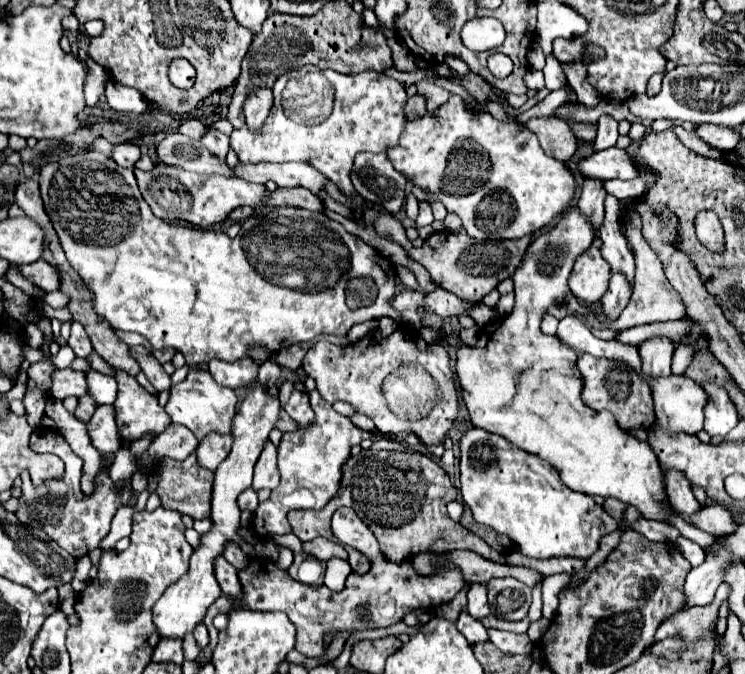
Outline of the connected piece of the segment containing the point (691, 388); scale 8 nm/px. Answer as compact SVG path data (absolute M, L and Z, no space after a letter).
M642 376L646 384L652 390L654 400L654 412L656 412L656 424L670 434L698 434L702 430L704 420L704 404L706 404L706 392L700 384L686 376L666 376L662 380L650 380L650 376Z

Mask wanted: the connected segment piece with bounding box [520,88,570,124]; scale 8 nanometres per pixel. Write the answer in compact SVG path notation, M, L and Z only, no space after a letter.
M564 88L550 92L550 94L542 100L542 104L538 104L538 106L534 106L532 110L520 114L520 124L526 122L526 120L530 120L530 118L554 118L554 116L556 116L556 108L566 102L568 94L570 94L570 90L564 90Z

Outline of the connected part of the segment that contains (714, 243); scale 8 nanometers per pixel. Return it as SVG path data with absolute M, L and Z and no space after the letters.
M700 212L694 220L696 236L710 252L724 252L724 230L714 212Z

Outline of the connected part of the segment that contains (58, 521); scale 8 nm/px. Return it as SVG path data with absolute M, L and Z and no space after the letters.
M34 430L30 436L30 448L34 452L54 452L64 460L64 476L62 480L48 480L44 486L34 486L28 470L22 472L22 496L20 506L16 510L16 516L22 524L30 528L44 530L54 542L58 542L64 550L68 550L74 558L86 556L90 550L100 548L100 542L110 532L110 522L116 510L124 504L134 506L132 496L134 490L130 486L130 480L124 486L118 486L109 476L109 468L113 463L113 454L104 454L105 466L96 476L94 490L96 494L86 496L80 490L80 478L82 478L82 460L70 450L70 446L64 442L64 438L58 432L44 432Z

